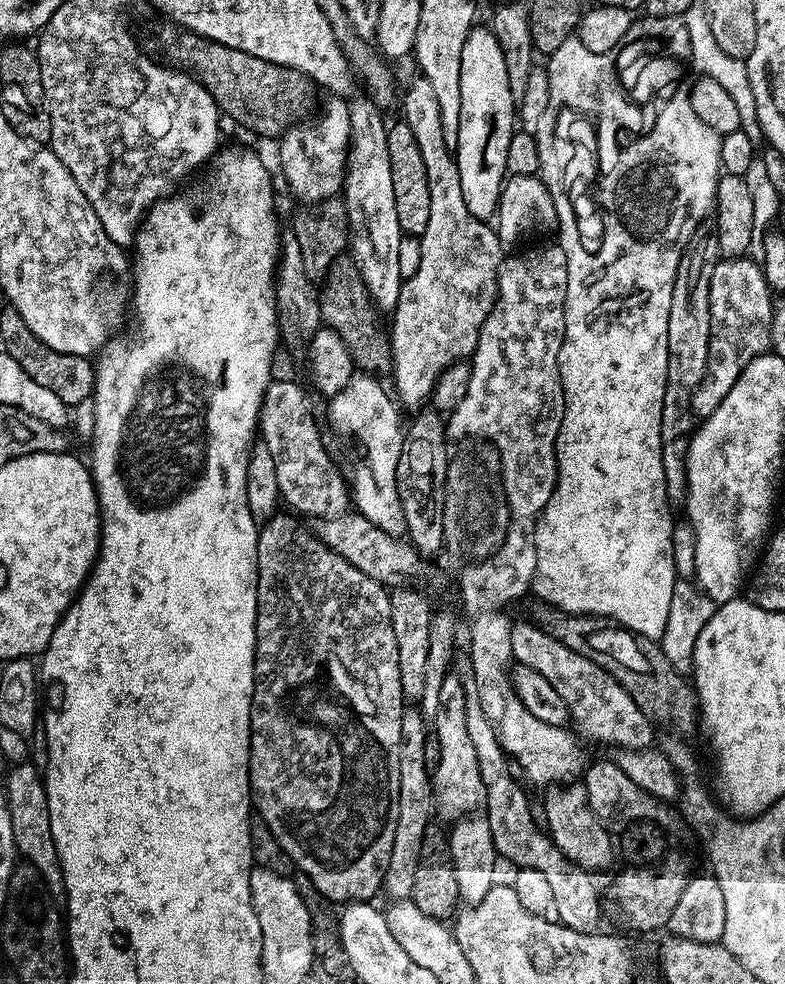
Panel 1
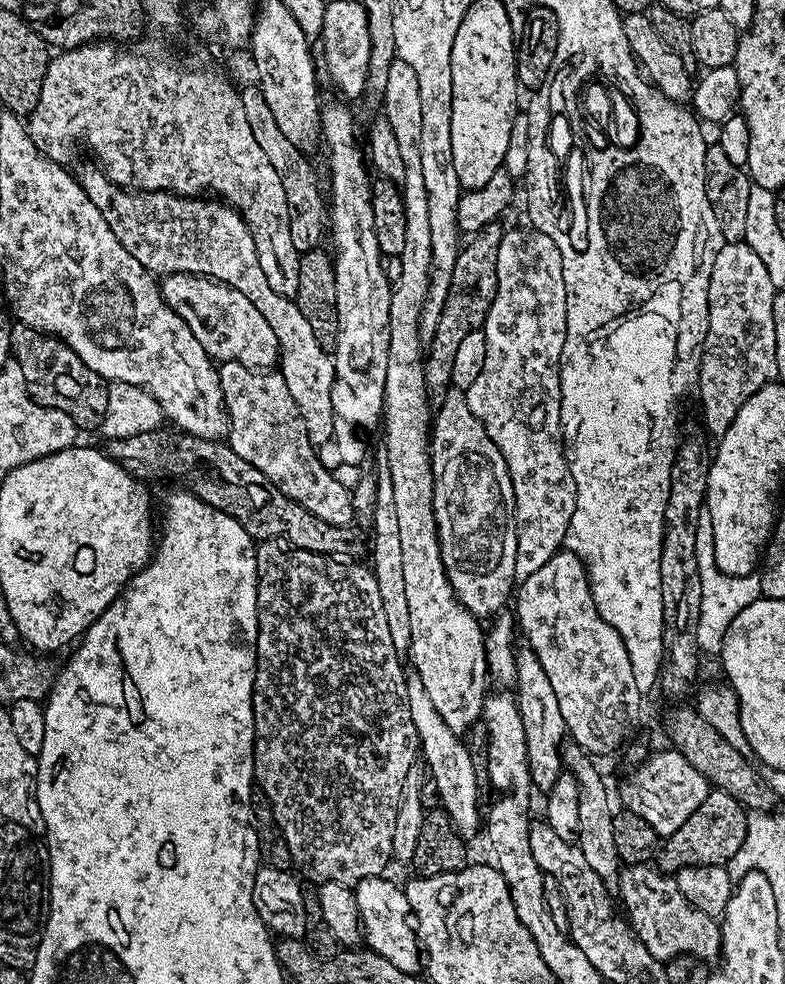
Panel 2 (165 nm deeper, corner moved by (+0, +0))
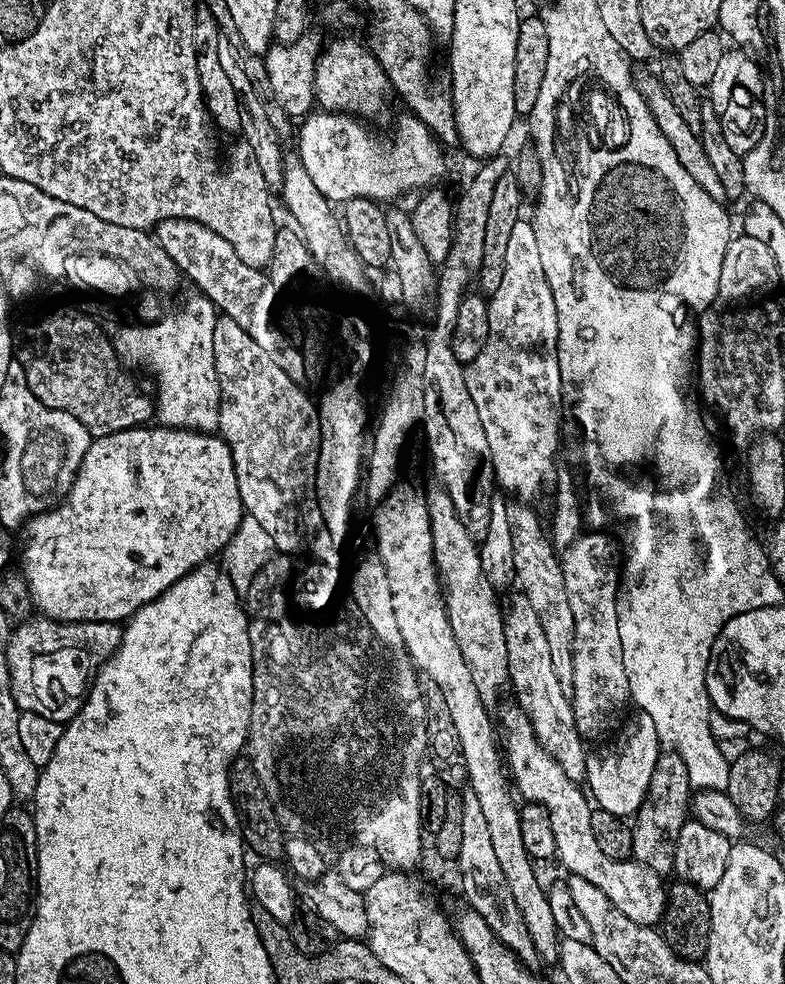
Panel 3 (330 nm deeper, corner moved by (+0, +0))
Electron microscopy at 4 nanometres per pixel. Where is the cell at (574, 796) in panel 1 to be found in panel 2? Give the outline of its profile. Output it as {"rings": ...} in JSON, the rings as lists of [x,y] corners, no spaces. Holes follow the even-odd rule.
{"rings":[[[527,646],[521,647],[516,654],[514,697],[517,707],[520,708],[520,717],[524,719],[528,769],[532,775],[533,785],[537,789],[548,790],[562,772],[560,751],[565,747],[564,736],[566,740],[569,731],[562,718],[562,710],[558,707],[558,697],[554,695],[554,686],[550,686],[550,678],[546,678],[546,672],[542,670],[542,664],[538,662],[534,650]]]}

